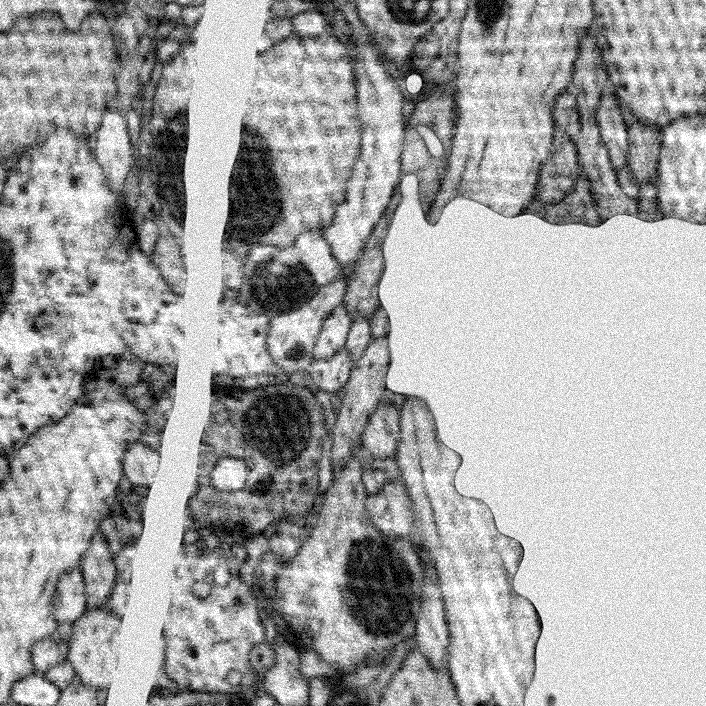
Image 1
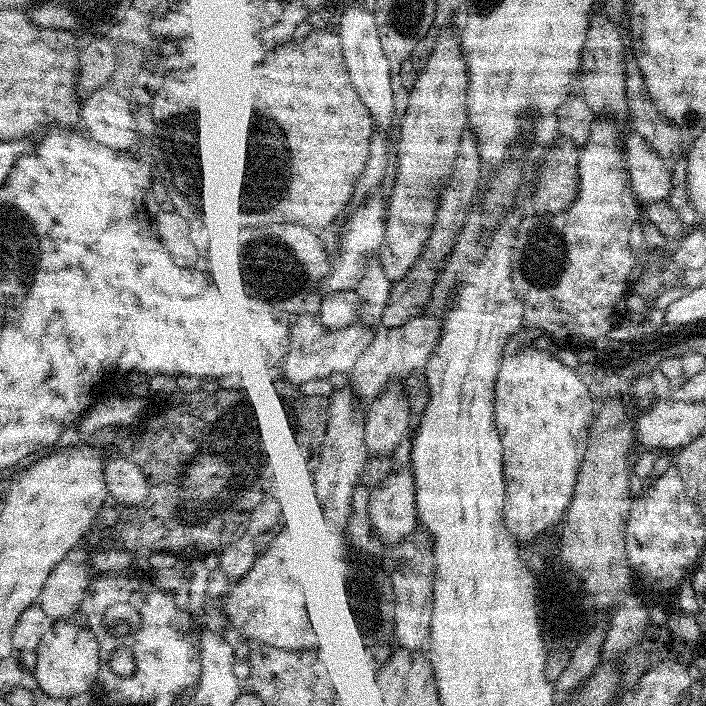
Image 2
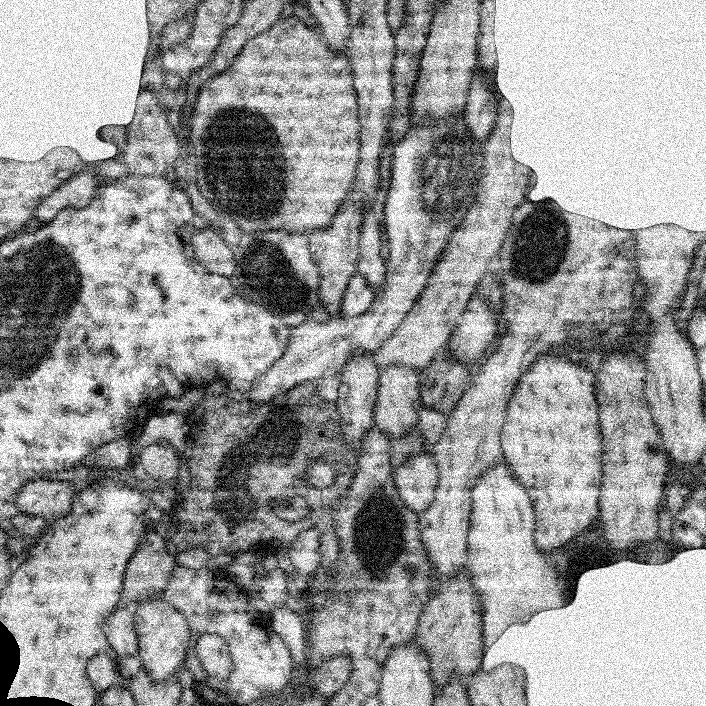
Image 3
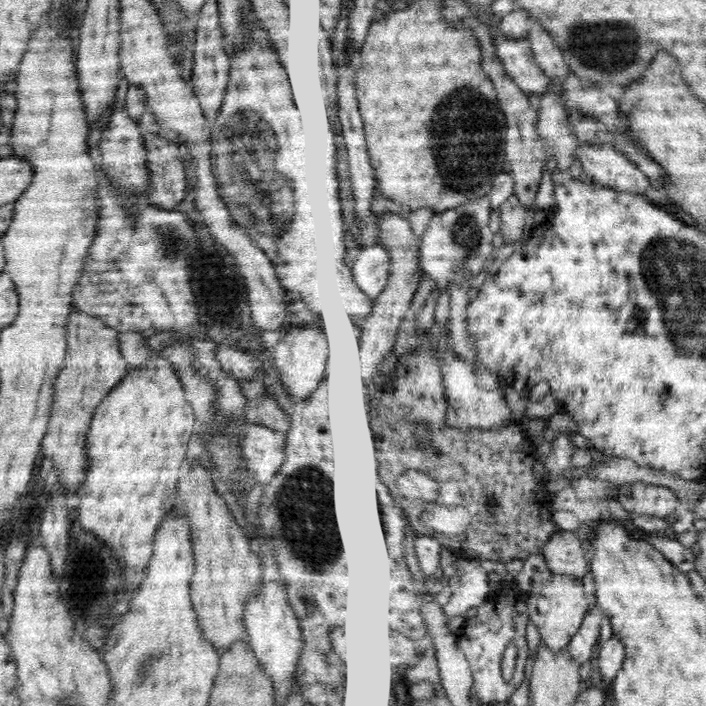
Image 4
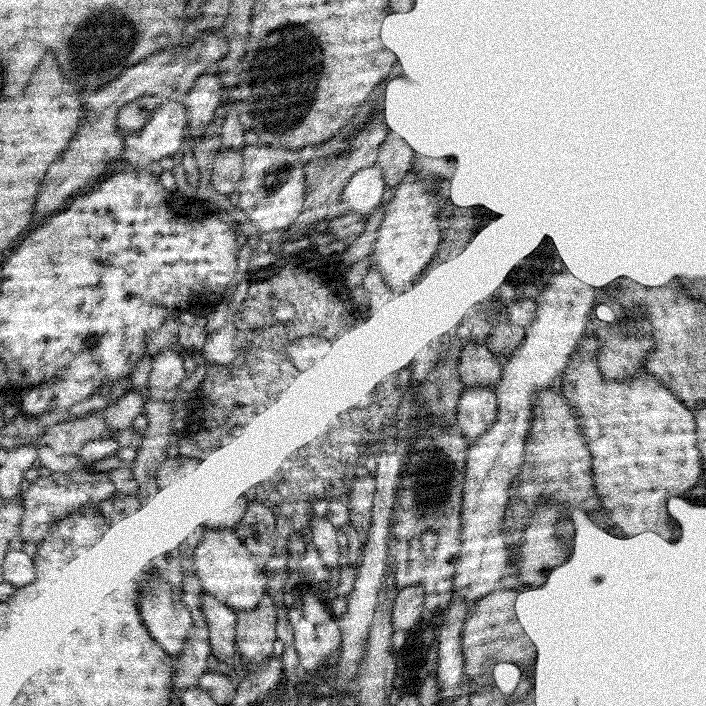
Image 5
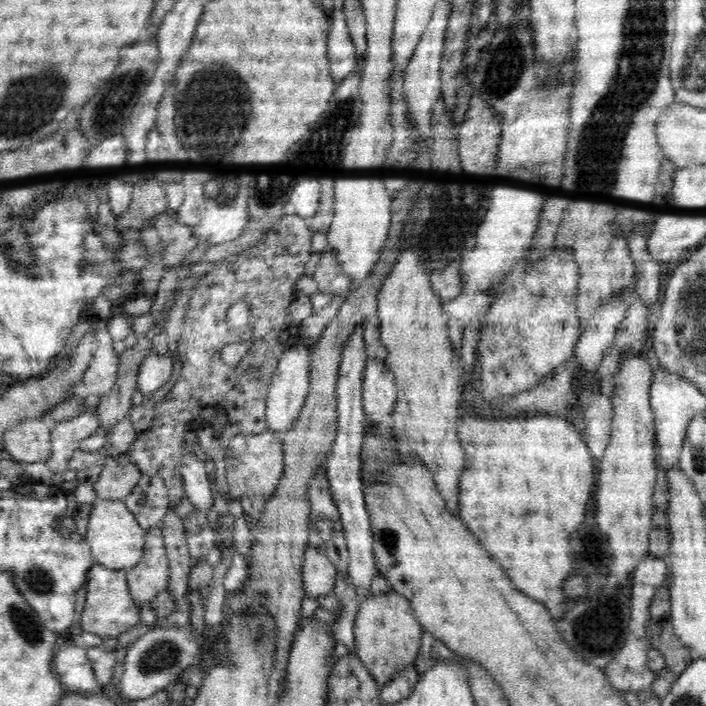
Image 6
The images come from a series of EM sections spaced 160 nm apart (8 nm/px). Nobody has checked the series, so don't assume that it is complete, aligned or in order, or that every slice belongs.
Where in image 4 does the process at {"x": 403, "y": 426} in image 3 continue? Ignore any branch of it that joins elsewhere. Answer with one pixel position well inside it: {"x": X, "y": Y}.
{"x": 299, "y": 356}

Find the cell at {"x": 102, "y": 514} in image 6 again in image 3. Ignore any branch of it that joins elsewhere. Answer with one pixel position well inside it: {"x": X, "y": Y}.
{"x": 164, "y": 632}

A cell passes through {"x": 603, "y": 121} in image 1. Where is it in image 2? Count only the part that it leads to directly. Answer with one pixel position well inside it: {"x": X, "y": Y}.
{"x": 651, "y": 180}

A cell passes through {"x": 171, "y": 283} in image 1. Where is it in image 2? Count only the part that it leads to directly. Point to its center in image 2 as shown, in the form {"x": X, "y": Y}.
{"x": 174, "y": 229}

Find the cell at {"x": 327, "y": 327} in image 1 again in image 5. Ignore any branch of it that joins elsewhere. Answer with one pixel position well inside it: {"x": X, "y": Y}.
{"x": 364, "y": 189}

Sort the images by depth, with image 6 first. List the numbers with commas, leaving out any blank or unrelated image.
6, 5, 4, 3, 2, 1

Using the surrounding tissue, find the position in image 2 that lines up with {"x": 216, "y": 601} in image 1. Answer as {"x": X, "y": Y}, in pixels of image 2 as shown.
{"x": 153, "y": 626}

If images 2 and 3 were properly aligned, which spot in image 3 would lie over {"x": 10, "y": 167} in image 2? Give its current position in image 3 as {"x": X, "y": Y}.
{"x": 47, "y": 212}

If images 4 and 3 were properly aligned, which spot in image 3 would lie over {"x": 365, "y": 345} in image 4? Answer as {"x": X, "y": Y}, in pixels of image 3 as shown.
{"x": 363, "y": 347}

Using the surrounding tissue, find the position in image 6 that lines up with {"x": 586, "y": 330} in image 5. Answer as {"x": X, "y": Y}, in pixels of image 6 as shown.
{"x": 494, "y": 324}

